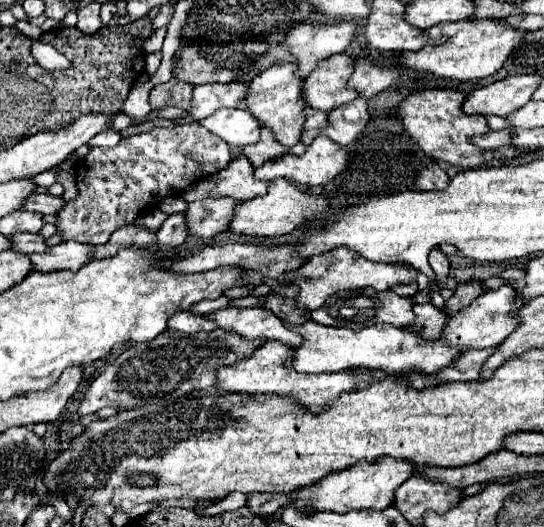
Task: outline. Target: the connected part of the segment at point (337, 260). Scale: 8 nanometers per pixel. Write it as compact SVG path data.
M341 246L341 248L335 248L335 250L329 250L329 252L323 252L319 256L309 258L297 270L297 278L295 278L295 284L299 286L297 302L307 310L317 310L327 302L329 296L333 296L341 290L365 288L365 286L373 286L377 290L387 290L395 284L415 282L415 278L417 278L417 270L413 270L413 266L409 266L409 264L403 264L403 262L379 264L379 262L363 260L361 256L357 256L357 252Z

